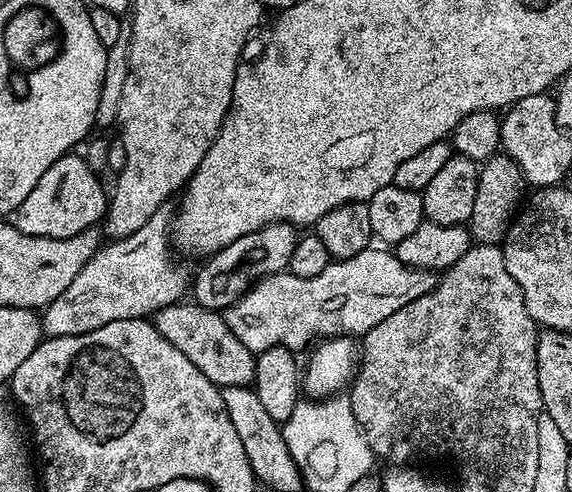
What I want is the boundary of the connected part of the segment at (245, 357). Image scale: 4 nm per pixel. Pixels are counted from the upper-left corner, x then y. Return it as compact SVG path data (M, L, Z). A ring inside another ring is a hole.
M195 303L184 304L168 305L155 314L157 331L170 339L170 343L174 343L174 347L178 347L178 351L182 351L182 355L186 355L186 359L190 359L190 363L194 363L194 367L198 367L198 371L202 371L202 375L206 375L206 379L215 385L224 389L239 385L251 386L256 373L256 358L242 343L242 339L230 331L219 312L203 309Z

